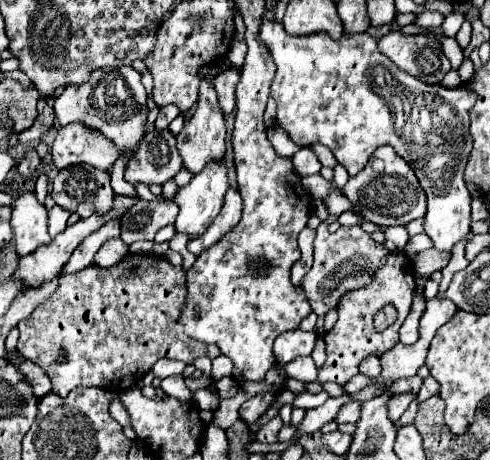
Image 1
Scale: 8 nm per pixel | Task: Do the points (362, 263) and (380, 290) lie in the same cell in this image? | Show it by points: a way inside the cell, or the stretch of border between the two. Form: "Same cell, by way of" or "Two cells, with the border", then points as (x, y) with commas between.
Two cells, with the border (337, 309), (341, 297), (345, 293), (372, 285), (373, 275), (386, 265), (387, 257), (391, 253)

